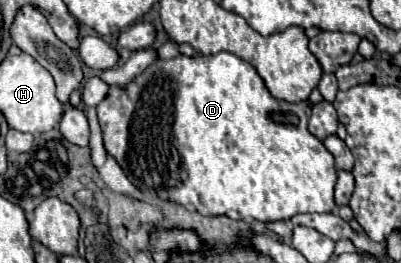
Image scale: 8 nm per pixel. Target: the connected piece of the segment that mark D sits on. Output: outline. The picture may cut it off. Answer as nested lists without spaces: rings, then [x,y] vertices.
[[[218,52],[214,56],[176,56],[172,60],[156,60],[152,62],[140,76],[136,76],[134,82],[130,82],[126,88],[110,88],[106,98],[96,106],[98,122],[102,128],[102,140],[104,150],[120,164],[128,180],[146,196],[166,200],[166,202],[178,202],[182,206],[196,208],[202,216],[228,216],[232,220],[260,220],[260,222],[276,222],[276,220],[288,220],[294,214],[300,212],[330,212],[334,208],[334,184],[336,184],[336,166],[332,154],[324,148],[324,144],[308,132],[308,120],[310,120],[310,108],[312,104],[298,102],[290,104],[284,100],[276,100],[270,96],[268,88],[264,86],[264,80],[258,76],[258,72],[244,62],[242,58],[230,54],[230,52]]]

